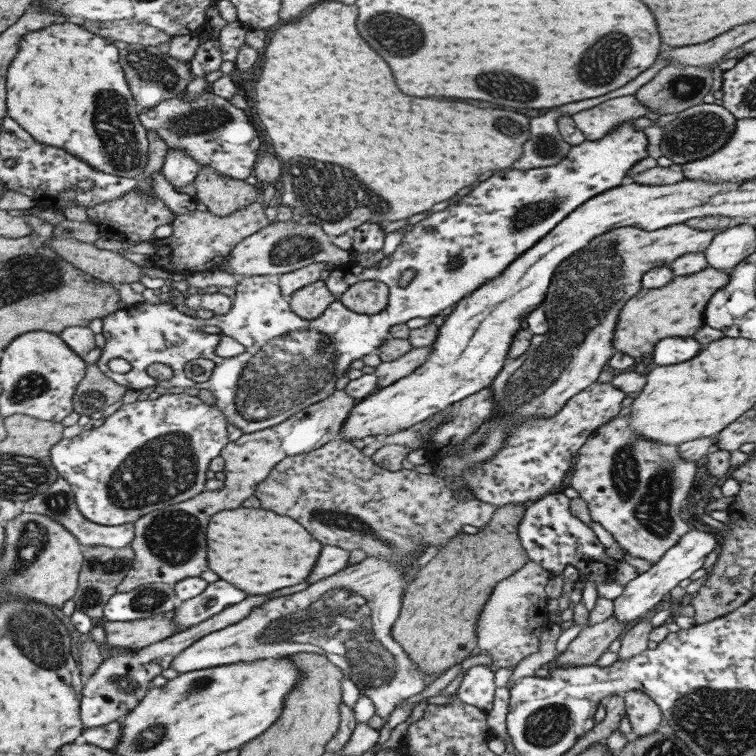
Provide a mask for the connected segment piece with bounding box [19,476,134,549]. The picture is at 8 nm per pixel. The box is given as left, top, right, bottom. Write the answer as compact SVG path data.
M59 476L51 483L51 485L49 485L49 487L47 487L47 489L41 491L38 495L31 497L29 500L22 501L19 506L21 512L41 514L41 516L47 516L47 518L55 520L55 522L63 526L69 534L73 534L82 547L109 546L109 548L115 549L123 548L123 546L128 546L131 539L134 537L134 526L132 523L117 526L103 526L83 517L81 512L79 512L79 509L77 509L77 505L74 503L69 483Z

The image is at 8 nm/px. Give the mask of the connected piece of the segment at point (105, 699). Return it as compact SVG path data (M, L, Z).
M249 596L238 604L226 607L208 620L195 624L196 626L187 631L180 631L145 648L134 649L130 654L103 657L97 670L83 680L80 701L80 721L83 728L105 726L110 722L121 720L144 698L149 681L159 675L161 670L165 670L175 655L180 654L199 638L241 621L252 612L252 609L265 605L269 600L267 596Z

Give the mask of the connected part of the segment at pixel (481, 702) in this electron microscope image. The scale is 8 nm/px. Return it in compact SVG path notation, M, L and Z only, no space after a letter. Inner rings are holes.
M475 665L465 671L454 694L460 702L488 712L492 708L494 689L493 668Z

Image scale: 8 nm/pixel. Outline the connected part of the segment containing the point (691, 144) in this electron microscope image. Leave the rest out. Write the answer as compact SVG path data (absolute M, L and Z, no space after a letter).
M697 104L679 112L675 120L662 126L659 143L661 156L674 164L685 164L716 152L731 137L735 118L717 104Z

